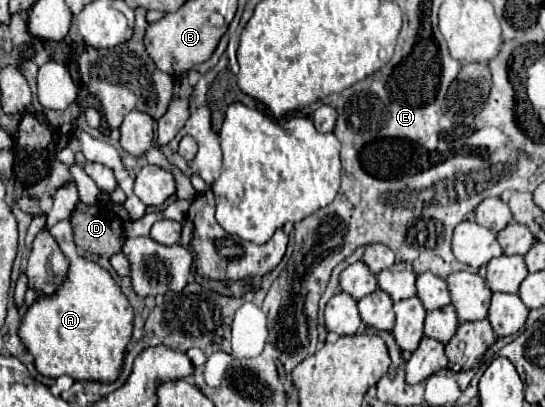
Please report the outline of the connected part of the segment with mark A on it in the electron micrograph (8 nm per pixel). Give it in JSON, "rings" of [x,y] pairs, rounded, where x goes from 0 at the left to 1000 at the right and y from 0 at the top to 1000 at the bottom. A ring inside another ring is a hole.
{"rings":[[[130,538],[108,543],[90,568],[127,631],[130,656],[119,695],[97,730],[72,730],[50,759],[35,828],[64,877],[64,907],[83,926],[105,931],[127,921],[134,936],[207,941],[226,912],[229,862],[244,813],[244,759],[189,656],[143,627]]]}

